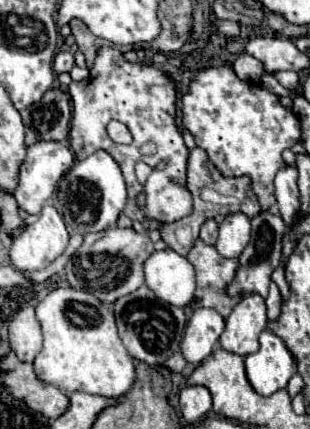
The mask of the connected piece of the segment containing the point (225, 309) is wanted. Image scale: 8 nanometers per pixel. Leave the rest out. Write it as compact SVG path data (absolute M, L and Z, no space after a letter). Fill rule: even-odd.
M201 239L195 241L187 259L197 273L197 291L191 307L211 307L227 319L233 307L245 297L229 297L225 293L225 285L229 285L233 273L237 273L237 259L221 257L215 247L205 245Z

